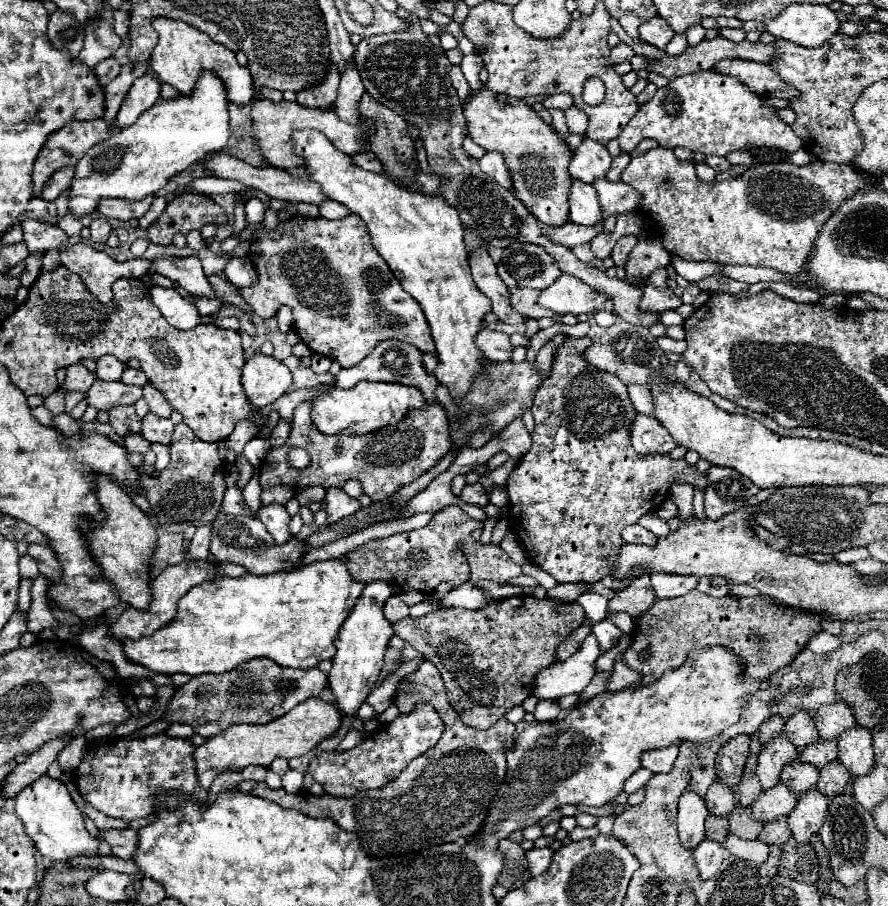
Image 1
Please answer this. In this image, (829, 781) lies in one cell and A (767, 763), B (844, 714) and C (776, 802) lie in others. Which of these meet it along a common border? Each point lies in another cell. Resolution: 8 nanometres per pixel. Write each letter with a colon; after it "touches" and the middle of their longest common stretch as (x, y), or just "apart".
A: apart
B: apart
C: apart

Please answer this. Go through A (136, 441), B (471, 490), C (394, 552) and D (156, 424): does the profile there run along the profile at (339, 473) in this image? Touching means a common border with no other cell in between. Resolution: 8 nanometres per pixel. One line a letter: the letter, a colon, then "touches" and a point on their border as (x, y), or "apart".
A: apart
B: apart
C: apart
D: apart

